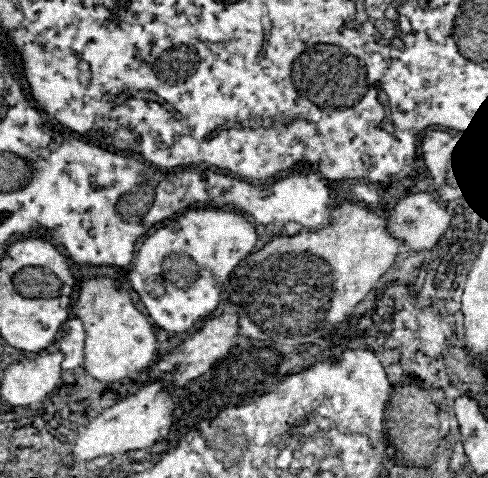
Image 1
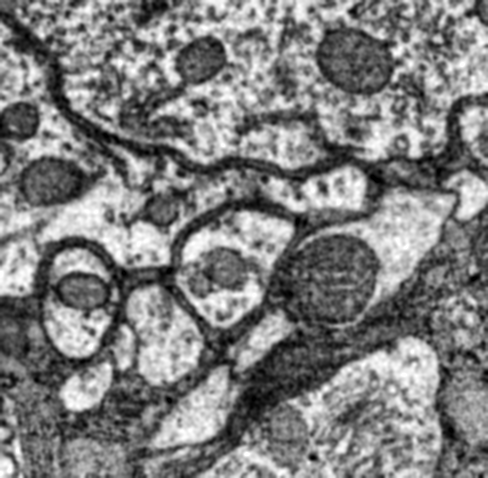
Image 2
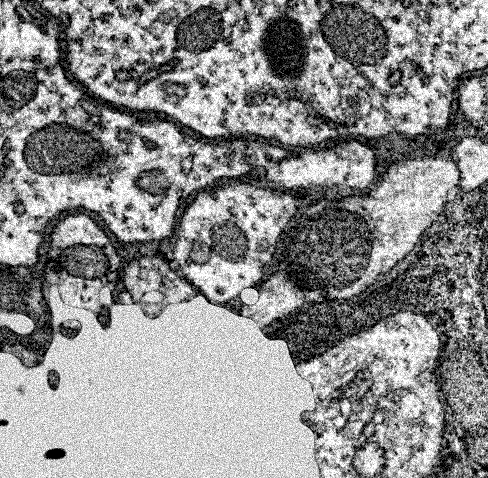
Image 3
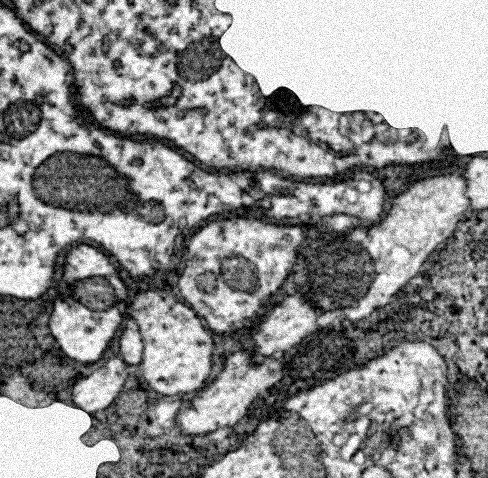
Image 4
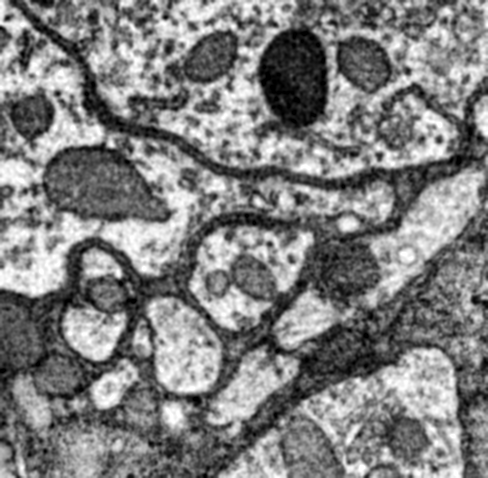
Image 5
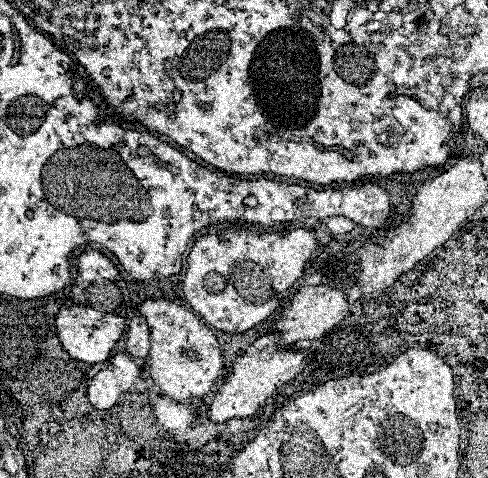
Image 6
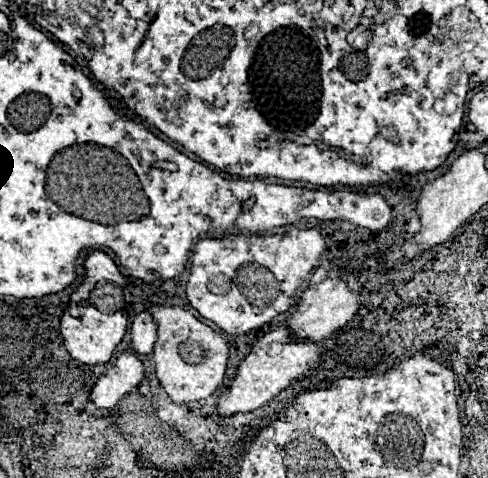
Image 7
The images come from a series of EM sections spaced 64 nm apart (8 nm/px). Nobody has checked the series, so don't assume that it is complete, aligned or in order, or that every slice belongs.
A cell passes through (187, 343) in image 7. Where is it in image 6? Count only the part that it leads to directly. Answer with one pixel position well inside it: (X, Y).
(186, 360)

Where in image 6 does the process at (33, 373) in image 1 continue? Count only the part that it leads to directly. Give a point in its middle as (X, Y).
(108, 386)

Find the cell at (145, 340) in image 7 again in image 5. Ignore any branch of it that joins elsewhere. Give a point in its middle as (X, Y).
(141, 341)

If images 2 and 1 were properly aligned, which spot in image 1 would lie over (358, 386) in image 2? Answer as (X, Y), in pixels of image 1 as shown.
(307, 401)

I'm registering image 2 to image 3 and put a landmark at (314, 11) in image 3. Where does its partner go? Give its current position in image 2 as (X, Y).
(314, 39)

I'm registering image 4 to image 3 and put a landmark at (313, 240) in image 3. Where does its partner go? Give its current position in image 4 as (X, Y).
(316, 268)

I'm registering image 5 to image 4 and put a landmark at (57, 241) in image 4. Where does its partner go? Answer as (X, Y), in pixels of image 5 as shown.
(65, 240)

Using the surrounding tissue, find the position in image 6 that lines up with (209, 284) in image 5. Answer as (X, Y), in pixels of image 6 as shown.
(202, 284)

